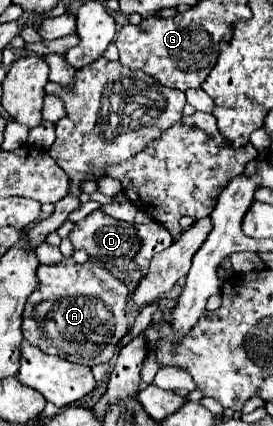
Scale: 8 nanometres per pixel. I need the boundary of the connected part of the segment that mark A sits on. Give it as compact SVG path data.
M65 257L57 265L39 265L37 267L37 289L29 295L25 311L23 311L23 337L39 347L47 355L65 357L73 363L83 363L87 367L95 367L99 363L109 363L115 355L117 343L127 333L127 317L125 307L129 299L129 289L123 281L113 277L101 263L85 261L77 263L73 257Z

